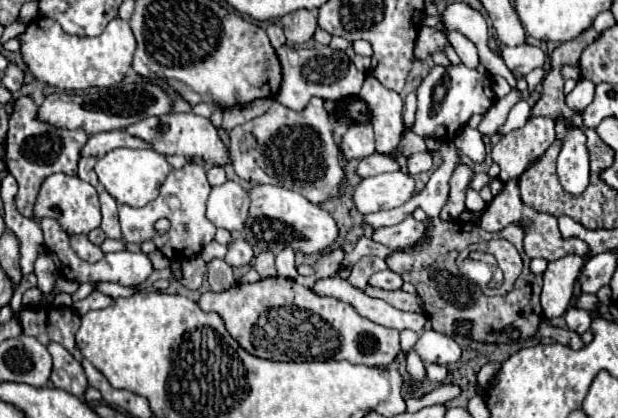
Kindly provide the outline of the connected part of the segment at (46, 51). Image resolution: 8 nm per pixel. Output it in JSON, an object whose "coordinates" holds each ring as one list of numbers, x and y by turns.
{"coordinates":[[115,17,101,35,97,37,77,37,67,35,55,19,33,19,27,25,27,31,19,37,21,53,27,67,33,75,53,87,77,91,87,87,111,87,127,75,131,69,133,53,135,53,135,37,127,21]]}

